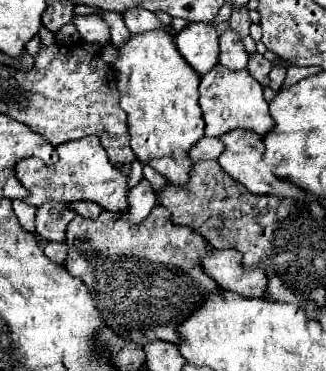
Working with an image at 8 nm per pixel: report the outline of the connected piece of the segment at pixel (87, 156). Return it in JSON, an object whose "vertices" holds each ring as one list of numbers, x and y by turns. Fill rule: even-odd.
{"vertices":[[87,135,77,141,67,141,65,145,57,147,57,153,59,153,59,161,49,167,41,159,35,159,35,157,29,157,17,163,17,179,29,191,29,197,25,199,25,203,33,207,41,207,47,201,61,201,61,203,93,201,111,213,123,213,129,207,127,203,129,177,123,175,109,161,97,137]]}

